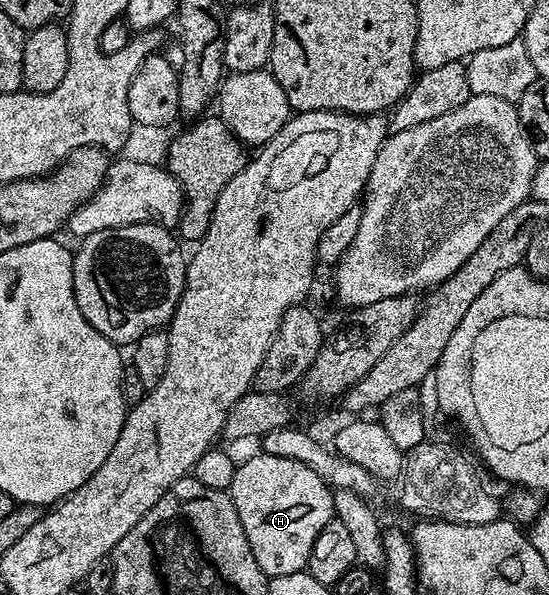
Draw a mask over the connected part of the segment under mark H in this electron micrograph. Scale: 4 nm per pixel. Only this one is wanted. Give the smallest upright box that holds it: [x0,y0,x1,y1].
[229,453,335,579]

